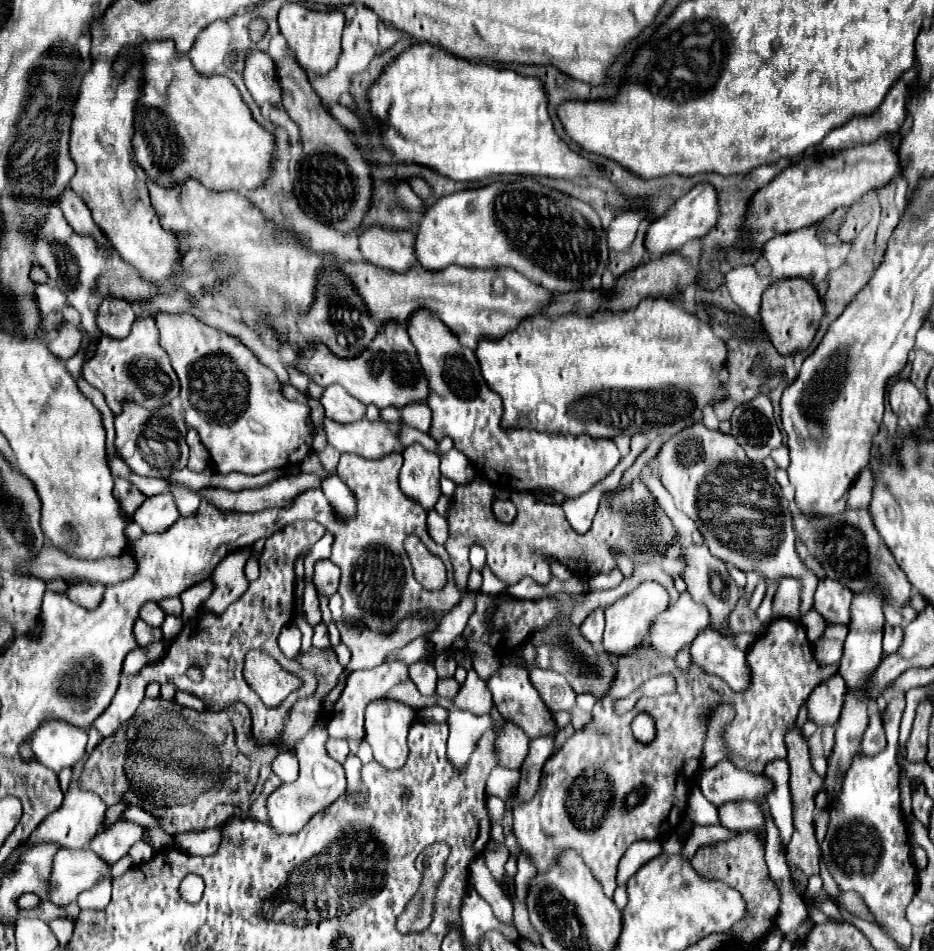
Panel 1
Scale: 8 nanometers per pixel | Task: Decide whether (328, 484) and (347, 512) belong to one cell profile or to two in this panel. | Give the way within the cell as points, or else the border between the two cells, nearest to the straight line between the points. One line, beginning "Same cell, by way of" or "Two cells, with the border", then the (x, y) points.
Same cell, by way of (340, 498)

